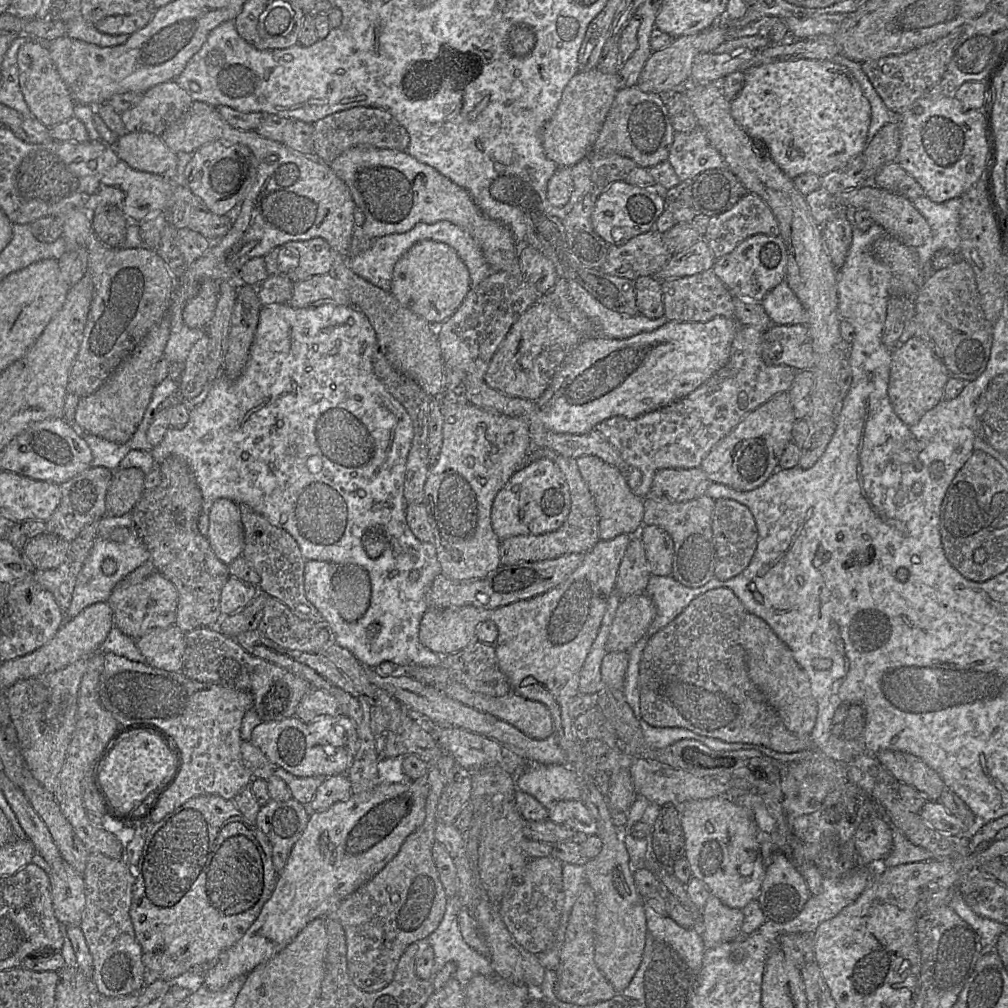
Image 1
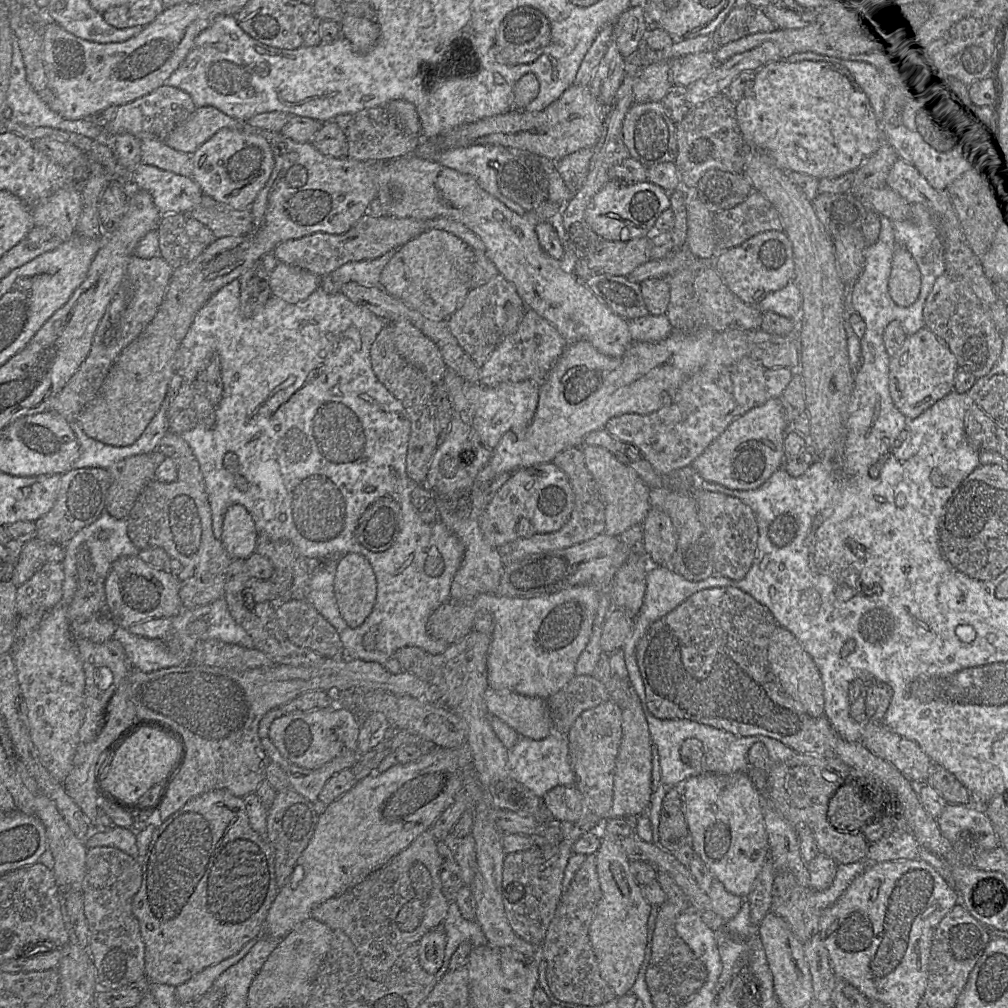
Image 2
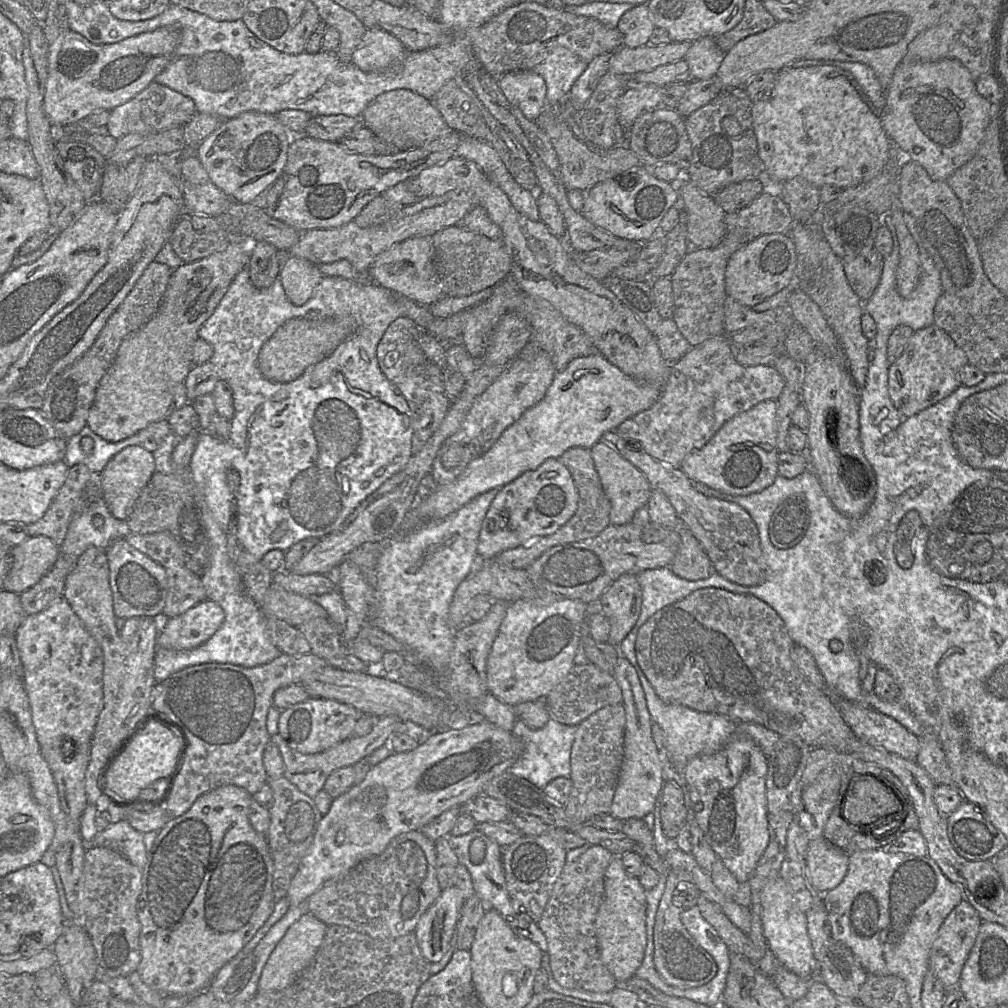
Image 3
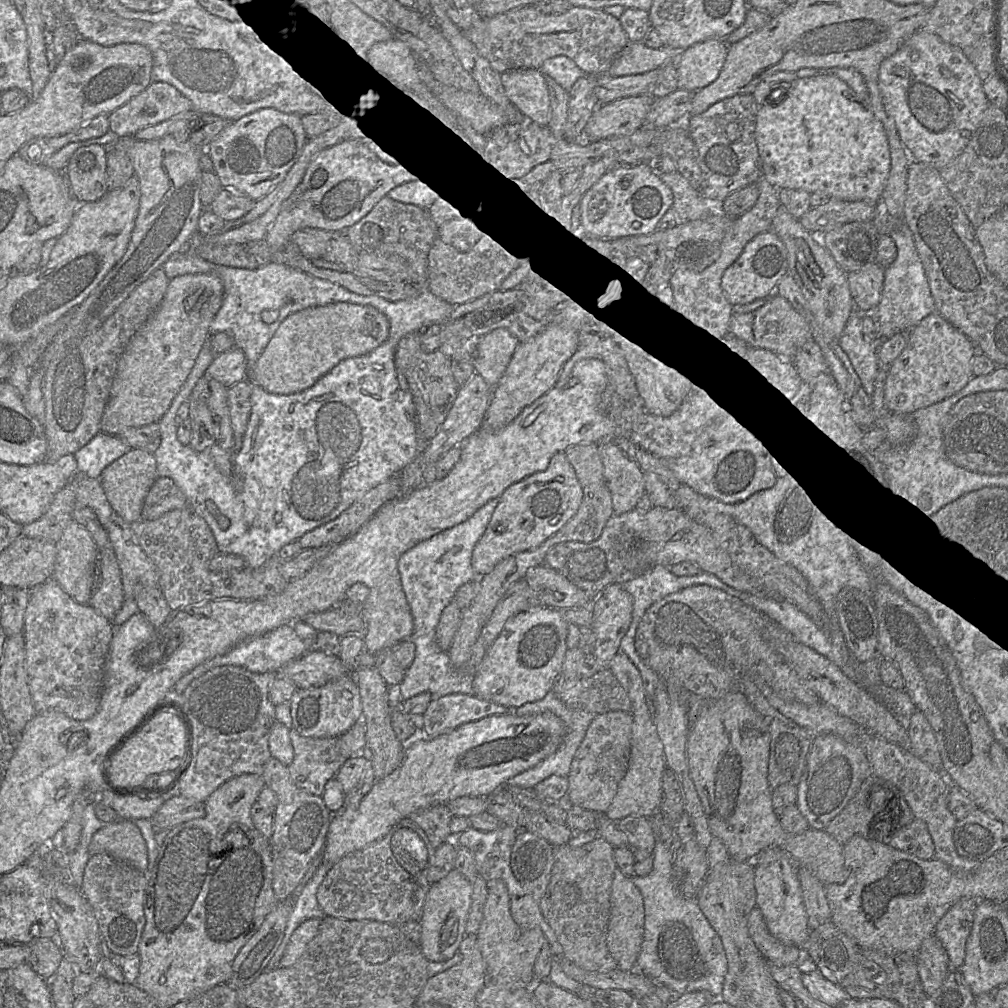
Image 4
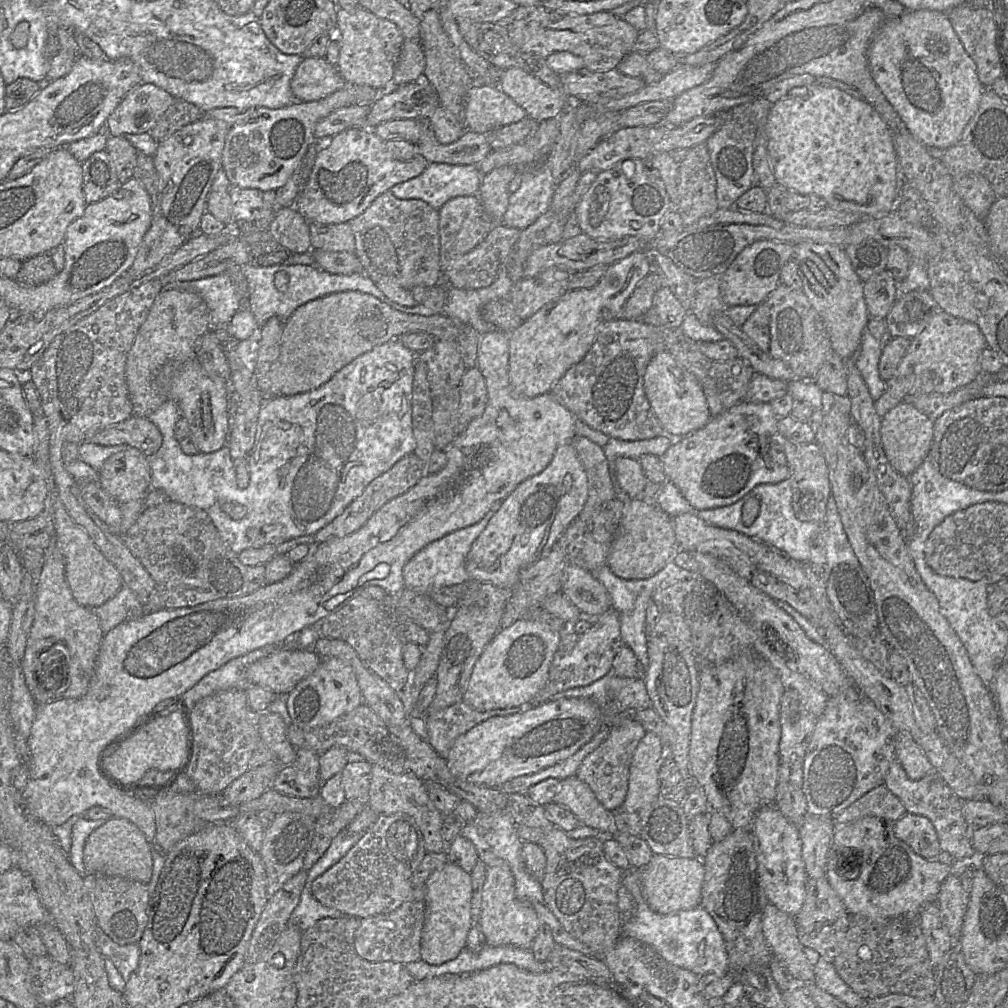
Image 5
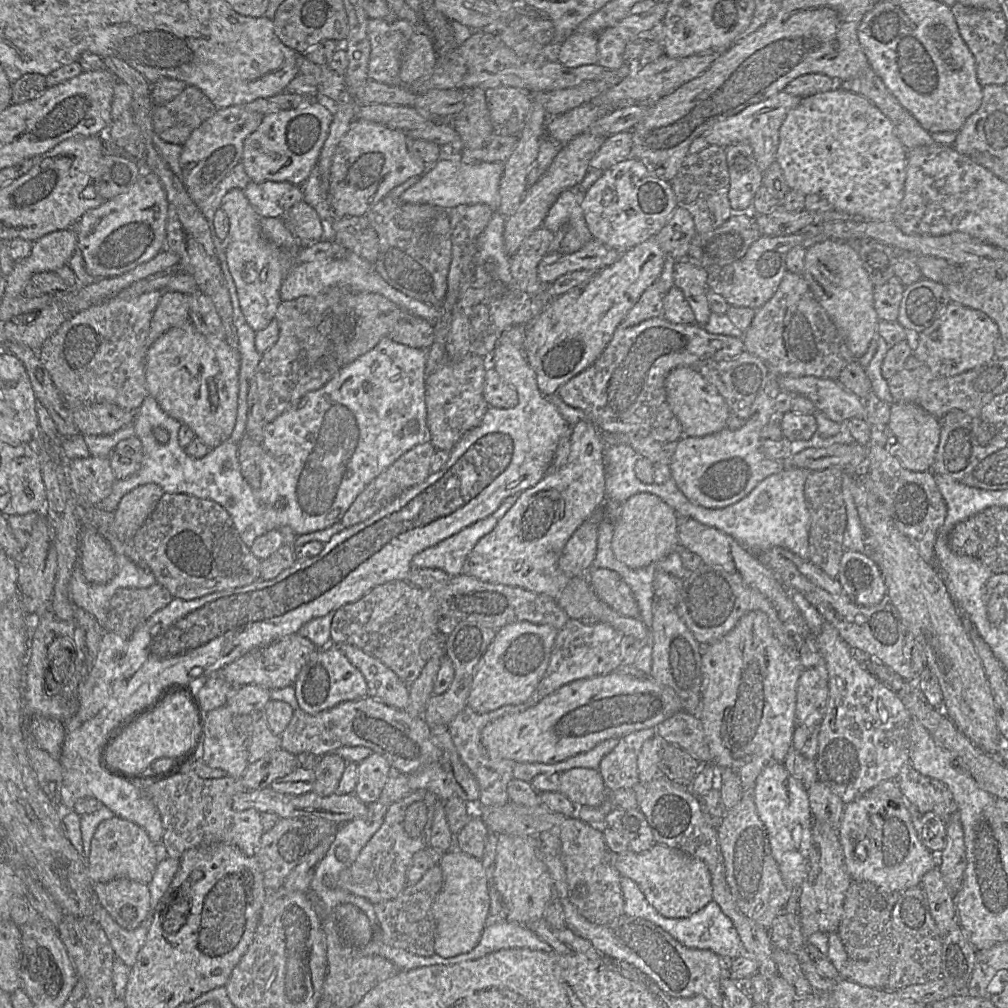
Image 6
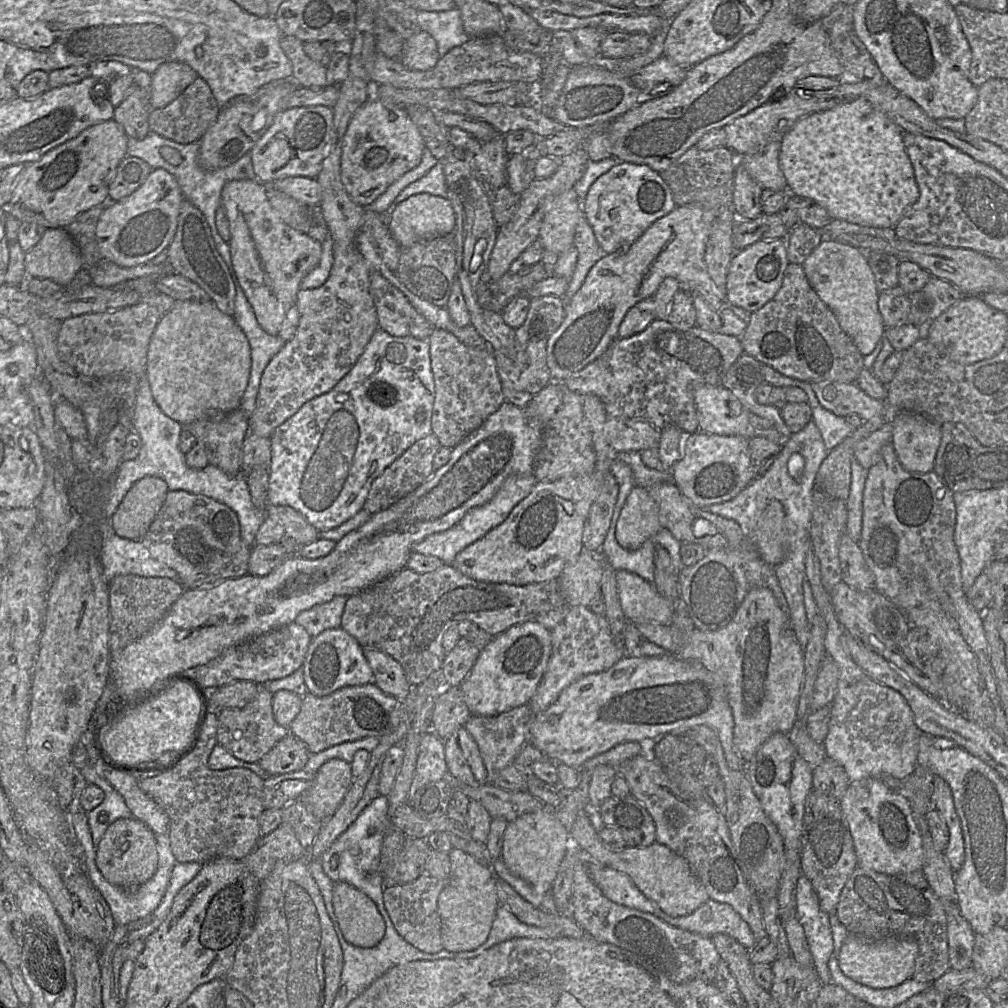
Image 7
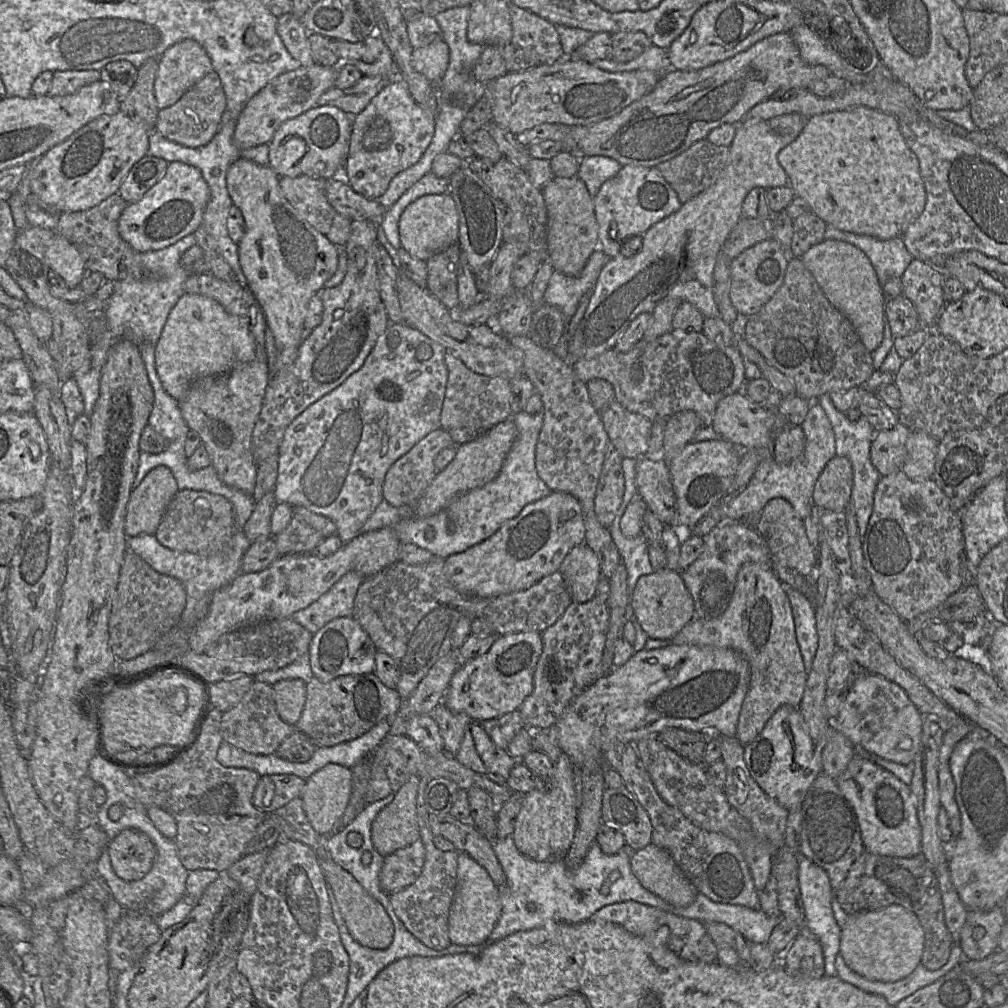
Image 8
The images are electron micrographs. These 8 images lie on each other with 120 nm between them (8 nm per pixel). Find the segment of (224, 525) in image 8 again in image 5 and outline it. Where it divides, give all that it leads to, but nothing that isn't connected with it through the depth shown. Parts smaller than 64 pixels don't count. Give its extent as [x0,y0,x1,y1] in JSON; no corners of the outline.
[123,500,267,608]

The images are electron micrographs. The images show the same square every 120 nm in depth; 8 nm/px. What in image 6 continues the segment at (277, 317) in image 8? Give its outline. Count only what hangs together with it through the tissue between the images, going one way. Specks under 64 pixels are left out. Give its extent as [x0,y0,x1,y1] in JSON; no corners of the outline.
[219,189,349,331]

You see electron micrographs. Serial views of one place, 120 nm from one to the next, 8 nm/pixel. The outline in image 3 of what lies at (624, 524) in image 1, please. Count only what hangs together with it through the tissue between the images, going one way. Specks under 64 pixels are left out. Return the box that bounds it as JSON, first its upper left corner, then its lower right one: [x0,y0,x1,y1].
[590,441,652,525]

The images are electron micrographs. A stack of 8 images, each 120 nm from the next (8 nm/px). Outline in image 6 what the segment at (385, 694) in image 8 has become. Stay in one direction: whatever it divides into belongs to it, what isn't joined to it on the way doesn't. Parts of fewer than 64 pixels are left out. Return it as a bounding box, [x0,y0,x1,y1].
[281,696,443,774]

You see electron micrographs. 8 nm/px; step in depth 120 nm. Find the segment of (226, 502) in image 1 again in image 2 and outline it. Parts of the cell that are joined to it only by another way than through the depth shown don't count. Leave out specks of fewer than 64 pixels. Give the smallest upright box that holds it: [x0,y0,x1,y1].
[221,504,258,559]

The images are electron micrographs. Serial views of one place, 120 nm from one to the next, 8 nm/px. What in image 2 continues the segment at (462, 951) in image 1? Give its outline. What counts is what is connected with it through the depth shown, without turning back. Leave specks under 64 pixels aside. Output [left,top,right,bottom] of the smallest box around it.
[434,899,488,979]

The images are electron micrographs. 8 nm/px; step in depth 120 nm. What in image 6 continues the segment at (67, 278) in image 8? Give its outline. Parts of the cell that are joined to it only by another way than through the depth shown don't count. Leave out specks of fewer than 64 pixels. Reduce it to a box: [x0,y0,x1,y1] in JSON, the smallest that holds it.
[3,229,77,297]

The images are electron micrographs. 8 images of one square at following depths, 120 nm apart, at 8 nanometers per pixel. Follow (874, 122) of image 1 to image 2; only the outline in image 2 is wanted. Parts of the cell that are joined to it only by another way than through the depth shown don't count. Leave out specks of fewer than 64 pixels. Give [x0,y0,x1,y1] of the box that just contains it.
[788,52,890,122]

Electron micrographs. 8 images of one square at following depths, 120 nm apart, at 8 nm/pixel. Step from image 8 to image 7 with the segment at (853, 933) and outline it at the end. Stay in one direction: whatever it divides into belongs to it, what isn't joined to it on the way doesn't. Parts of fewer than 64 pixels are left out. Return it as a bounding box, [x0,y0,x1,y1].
[838,934,918,988]

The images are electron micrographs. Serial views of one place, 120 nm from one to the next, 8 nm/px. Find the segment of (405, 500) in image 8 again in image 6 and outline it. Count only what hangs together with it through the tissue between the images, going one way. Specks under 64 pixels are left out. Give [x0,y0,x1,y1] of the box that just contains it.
[340,441,436,527]

